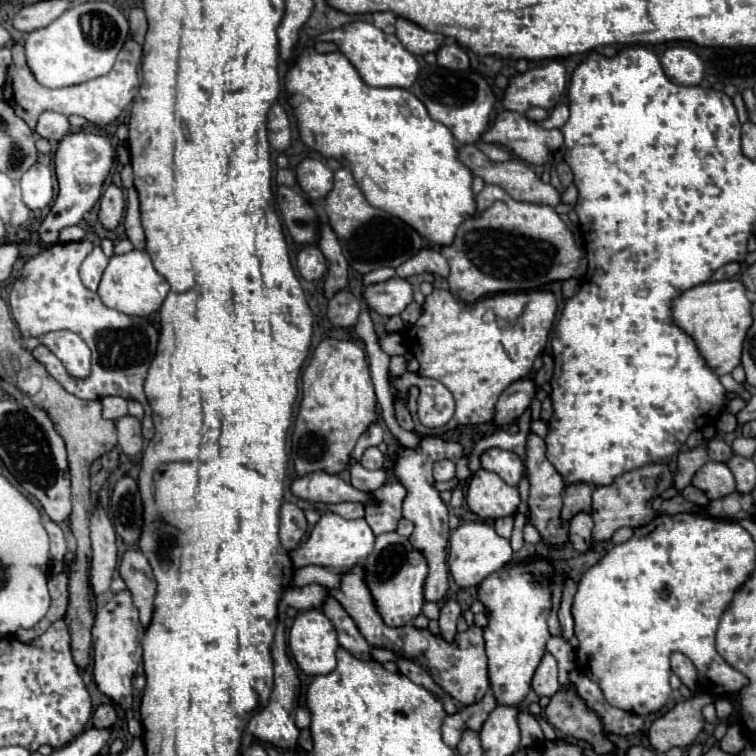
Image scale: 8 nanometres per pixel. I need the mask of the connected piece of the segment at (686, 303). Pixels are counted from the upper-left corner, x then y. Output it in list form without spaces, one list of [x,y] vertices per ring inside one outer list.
[[[704,282],[682,292],[678,298],[672,300],[672,320],[696,342],[700,356],[714,374],[730,374],[740,364],[742,342],[752,324],[750,300],[746,298],[746,288],[742,282]]]

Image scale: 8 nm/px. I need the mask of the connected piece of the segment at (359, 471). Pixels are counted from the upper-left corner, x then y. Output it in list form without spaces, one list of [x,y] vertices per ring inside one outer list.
[[[354,462],[350,466],[350,476],[352,476],[352,486],[354,488],[364,490],[364,492],[372,492],[372,490],[378,490],[386,482],[388,470],[386,468],[366,470],[366,468],[360,468],[358,462]]]

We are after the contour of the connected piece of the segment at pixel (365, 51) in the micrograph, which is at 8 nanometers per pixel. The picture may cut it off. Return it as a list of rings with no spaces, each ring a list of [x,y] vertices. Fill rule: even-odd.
[[[350,22],[342,26],[340,30],[330,30],[320,34],[316,40],[332,40],[340,52],[356,66],[358,74],[368,86],[376,88],[410,88],[418,76],[418,62],[416,58],[400,44],[400,40],[392,34],[384,34],[380,28],[376,28],[370,22]]]

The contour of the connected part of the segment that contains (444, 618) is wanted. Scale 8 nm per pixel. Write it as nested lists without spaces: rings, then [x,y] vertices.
[[[448,598],[440,610],[440,634],[446,642],[454,642],[456,638],[456,622],[460,618],[460,606],[456,600]]]

